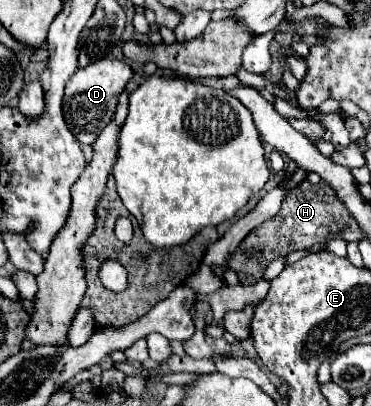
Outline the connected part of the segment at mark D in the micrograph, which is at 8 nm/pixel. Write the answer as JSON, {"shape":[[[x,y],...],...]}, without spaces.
{"shape":[[[103,58],[87,68],[79,68],[71,80],[65,86],[65,96],[63,96],[63,114],[69,130],[75,134],[75,138],[81,144],[93,144],[101,130],[107,126],[107,122],[113,120],[115,108],[117,108],[117,98],[125,90],[125,86],[133,78],[133,68],[121,60],[113,58]]]}

